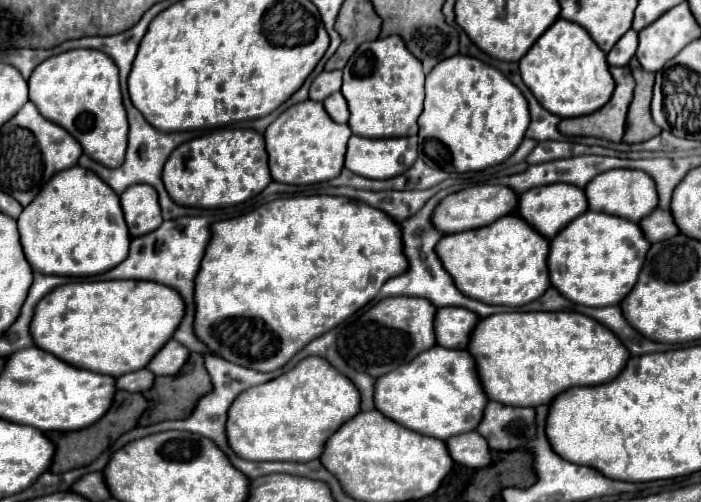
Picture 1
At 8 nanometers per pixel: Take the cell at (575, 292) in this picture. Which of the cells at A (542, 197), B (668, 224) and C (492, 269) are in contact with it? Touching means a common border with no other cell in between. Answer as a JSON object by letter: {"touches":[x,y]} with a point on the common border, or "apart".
{"A":{"touches":[568,224]},"B":{"touches":[642,234]},"C":{"touches":[547,263]}}

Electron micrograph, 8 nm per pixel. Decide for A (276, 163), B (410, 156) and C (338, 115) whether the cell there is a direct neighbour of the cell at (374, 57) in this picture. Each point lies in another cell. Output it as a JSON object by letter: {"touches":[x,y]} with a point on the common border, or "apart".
{"A":{"touches":[350,128]},"B":{"touches":[382,138]},"C":{"touches":[346,103]}}

